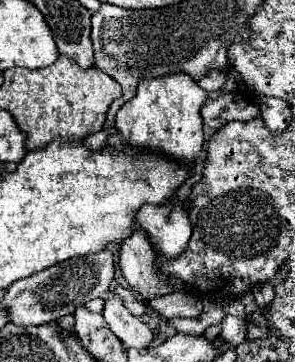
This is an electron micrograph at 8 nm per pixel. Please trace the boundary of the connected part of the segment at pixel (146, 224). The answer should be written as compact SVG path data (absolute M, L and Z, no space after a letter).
M164 202L160 206L142 206L136 216L138 226L150 234L150 240L160 254L174 258L186 250L192 226L184 204L170 206Z

